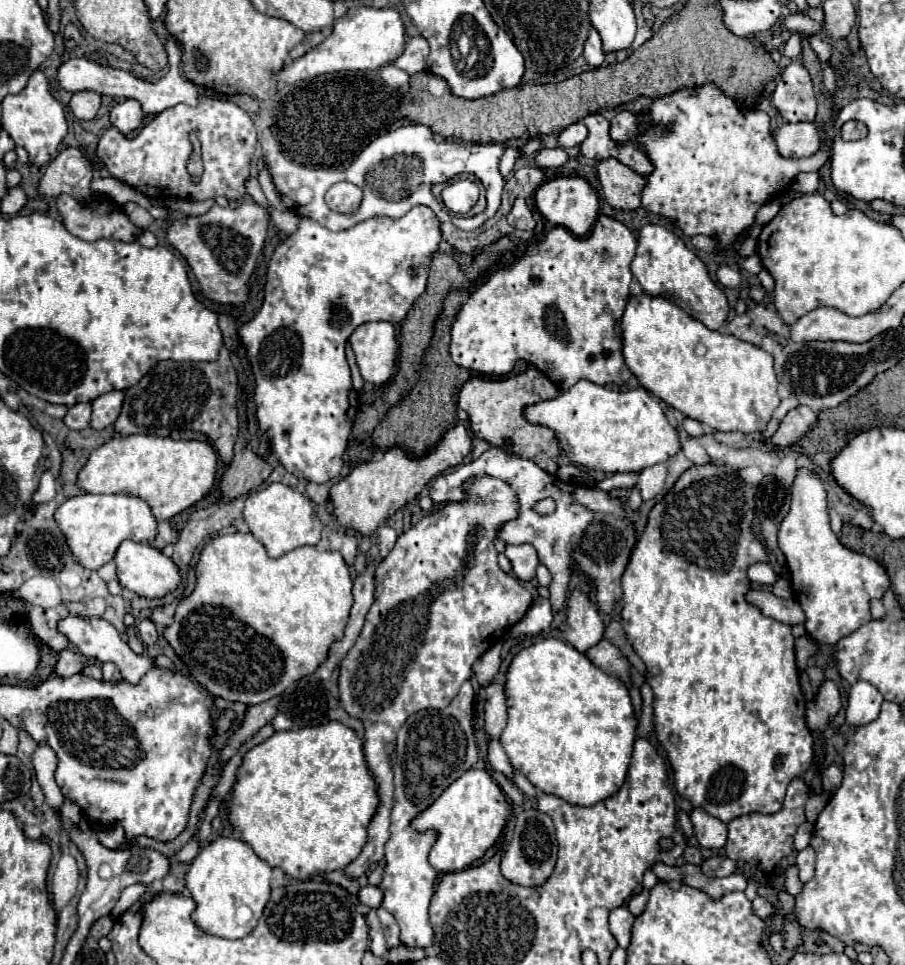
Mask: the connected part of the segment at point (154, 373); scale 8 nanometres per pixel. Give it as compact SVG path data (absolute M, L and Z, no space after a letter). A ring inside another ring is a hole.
M222 349L220 357L212 363L178 363L160 361L138 381L124 391L122 411L114 423L120 435L158 435L168 437L178 429L200 431L210 437L224 467L234 457L234 443L238 437L238 411L236 411L236 369Z

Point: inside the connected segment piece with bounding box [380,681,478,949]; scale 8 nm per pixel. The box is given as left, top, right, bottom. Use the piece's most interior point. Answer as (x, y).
(436, 746)

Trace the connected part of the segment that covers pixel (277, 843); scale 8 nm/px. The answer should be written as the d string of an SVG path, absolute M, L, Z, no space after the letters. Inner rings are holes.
M330 721L326 725L318 725L318 727L304 727L298 731L278 731L272 737L268 737L266 741L262 741L260 745L254 745L252 749L246 751L246 755L242 757L242 765L238 767L236 773L236 783L230 791L230 797L226 799L226 819L232 827L232 831L240 831L242 833L242 841L248 843L258 857L262 857L270 867L278 867L282 869L288 877L294 879L308 879L314 875L322 875L322 873L330 873L334 869L344 869L346 865L350 865L350 861L354 861L360 853L360 849L366 843L366 829L370 825L372 815L376 813L378 807L378 795L376 795L376 781L368 771L366 759L364 759L364 751L362 751L362 739L354 735L354 731L338 721Z

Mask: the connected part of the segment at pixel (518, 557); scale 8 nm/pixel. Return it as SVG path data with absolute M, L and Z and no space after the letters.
M506 545L504 555L512 563L512 571L520 581L530 581L536 577L538 553L532 545Z

